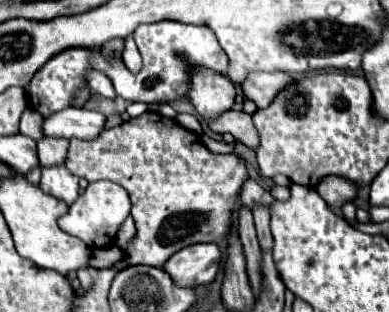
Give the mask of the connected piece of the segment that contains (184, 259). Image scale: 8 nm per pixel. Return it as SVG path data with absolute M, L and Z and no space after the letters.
M196 243L176 251L162 267L178 287L208 285L220 267L220 249L214 243Z

